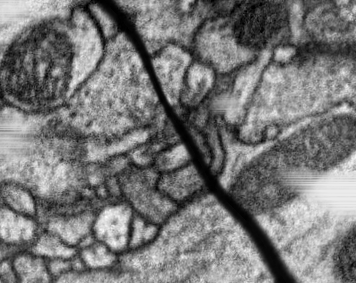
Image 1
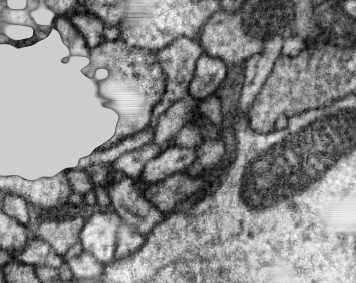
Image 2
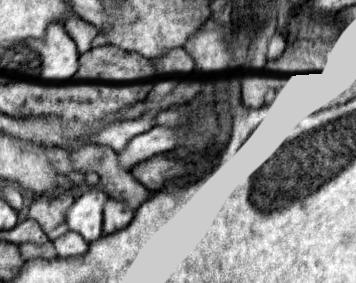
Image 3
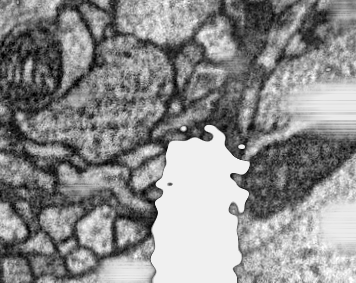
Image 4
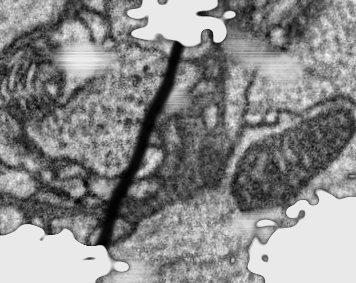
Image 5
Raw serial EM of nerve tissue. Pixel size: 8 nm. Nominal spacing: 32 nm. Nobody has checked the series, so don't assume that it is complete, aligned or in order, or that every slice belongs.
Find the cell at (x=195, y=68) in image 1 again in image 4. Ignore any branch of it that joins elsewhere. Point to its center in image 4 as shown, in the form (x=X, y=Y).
(x=207, y=77)

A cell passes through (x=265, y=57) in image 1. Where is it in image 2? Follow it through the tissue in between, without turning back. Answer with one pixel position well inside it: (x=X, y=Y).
(x=258, y=69)

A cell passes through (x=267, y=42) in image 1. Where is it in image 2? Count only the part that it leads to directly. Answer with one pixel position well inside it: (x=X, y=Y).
(x=234, y=36)

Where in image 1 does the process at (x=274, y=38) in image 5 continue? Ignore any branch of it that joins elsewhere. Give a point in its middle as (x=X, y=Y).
(x=284, y=55)

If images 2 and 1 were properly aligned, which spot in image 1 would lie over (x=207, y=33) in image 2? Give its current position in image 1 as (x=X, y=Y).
(x=198, y=40)

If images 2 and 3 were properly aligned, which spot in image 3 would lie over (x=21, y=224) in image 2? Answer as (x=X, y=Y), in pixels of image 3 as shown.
(x=13, y=208)

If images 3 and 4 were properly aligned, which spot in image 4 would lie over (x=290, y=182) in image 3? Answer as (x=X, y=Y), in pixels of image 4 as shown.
(x=280, y=182)

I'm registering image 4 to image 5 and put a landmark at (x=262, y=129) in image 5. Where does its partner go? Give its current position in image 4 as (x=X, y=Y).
(x=273, y=134)

